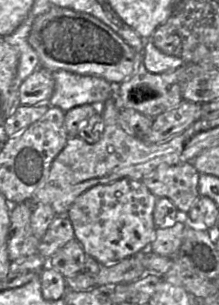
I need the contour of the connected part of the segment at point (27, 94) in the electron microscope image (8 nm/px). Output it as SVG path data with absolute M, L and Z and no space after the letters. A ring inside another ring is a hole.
M38 67L30 76L22 81L19 87L19 103L24 106L34 106L48 103L54 91L53 72Z

